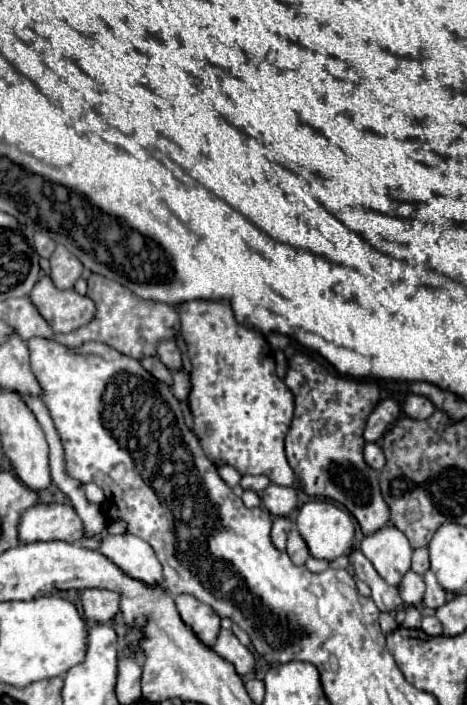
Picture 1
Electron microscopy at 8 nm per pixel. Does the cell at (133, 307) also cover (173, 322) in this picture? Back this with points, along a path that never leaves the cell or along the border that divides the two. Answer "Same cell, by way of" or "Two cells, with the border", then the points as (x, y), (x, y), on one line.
Same cell, by way of (155, 309)

